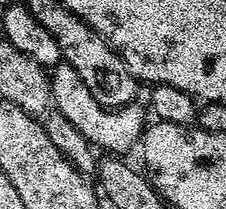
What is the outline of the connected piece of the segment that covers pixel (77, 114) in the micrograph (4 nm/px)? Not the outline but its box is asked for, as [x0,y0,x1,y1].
[50,61,147,155]

